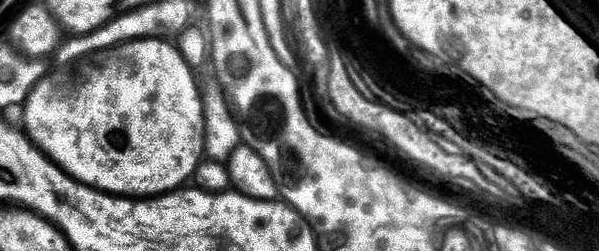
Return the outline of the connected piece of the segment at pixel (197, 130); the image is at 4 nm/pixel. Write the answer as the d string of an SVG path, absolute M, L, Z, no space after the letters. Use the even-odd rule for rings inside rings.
M151 38L134 40L132 43L125 43L123 46L117 47L111 53L112 57L108 60L108 65L97 74L93 80L88 80L81 86L77 92L72 92L69 96L64 96L64 88L60 84L55 84L47 78L41 79L36 87L27 93L24 104L24 124L23 131L29 140L44 153L59 168L64 169L69 176L73 176L75 180L82 184L88 184L92 188L96 188L100 192L107 192L113 196L123 196L125 198L151 198L154 196L163 196L166 192L175 192L183 189L184 184L193 179L197 169L205 159L205 141L204 141L204 97L202 88L196 85L197 73L184 60L183 54L175 43L169 42L164 38Z

